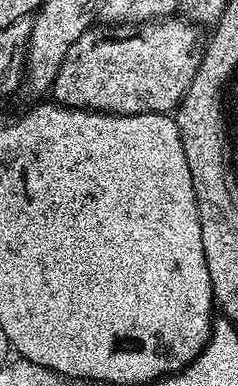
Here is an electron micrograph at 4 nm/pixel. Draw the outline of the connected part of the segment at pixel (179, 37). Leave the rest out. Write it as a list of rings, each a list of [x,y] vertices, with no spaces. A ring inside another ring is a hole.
[[[164,18],[142,25],[143,36],[102,36],[98,30],[81,34],[61,62],[49,96],[65,108],[84,108],[87,112],[107,112],[111,116],[137,114],[171,114],[183,101],[193,76],[199,69],[200,29],[186,18]]]

